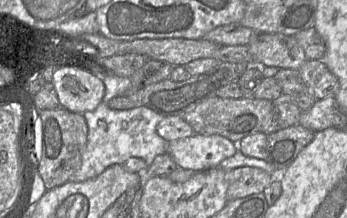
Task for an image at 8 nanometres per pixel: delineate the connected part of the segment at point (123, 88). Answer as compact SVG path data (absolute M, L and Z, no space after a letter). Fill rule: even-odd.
M110 73L103 78L105 94L103 102L93 111L83 113L88 126L88 140L82 154L79 169L70 177L69 181L78 182L92 179L101 174L111 165L122 165L131 157L143 159L148 165L160 154L168 152L168 141L157 133L157 125L163 119L159 113L148 107L140 106L127 110L115 110L108 106L108 102L116 96L137 90L128 77Z

